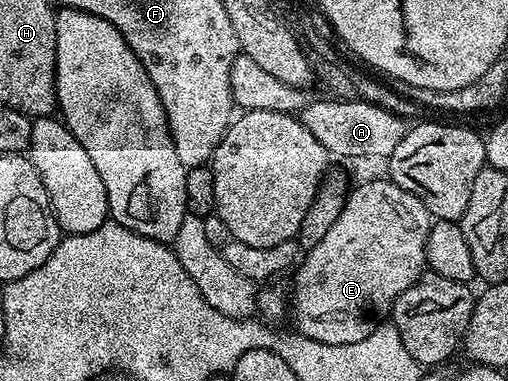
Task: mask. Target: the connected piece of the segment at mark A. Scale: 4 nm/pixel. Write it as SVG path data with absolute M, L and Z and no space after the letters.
M329 99L333 101L310 100L299 114L299 120L323 143L323 147L334 158L337 157L381 157L388 159L399 147L399 139L403 139L407 128L406 118L395 115L360 99L346 101L344 99Z

